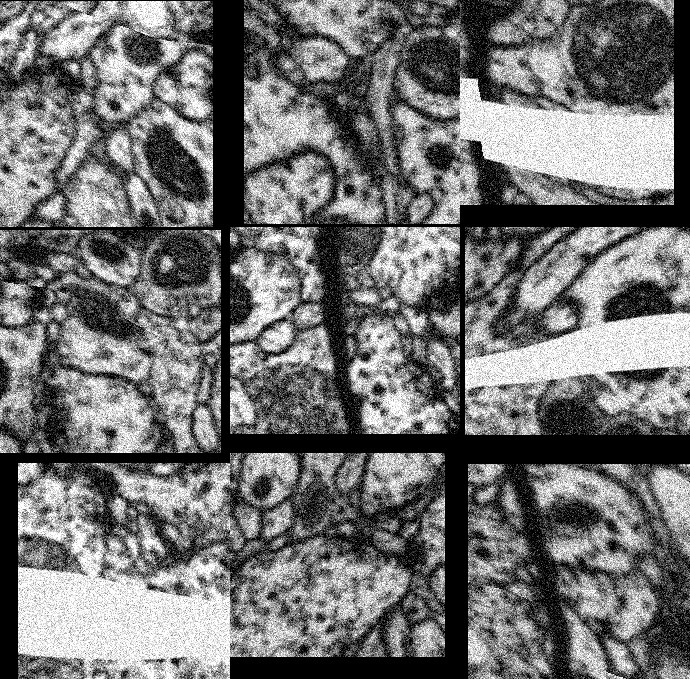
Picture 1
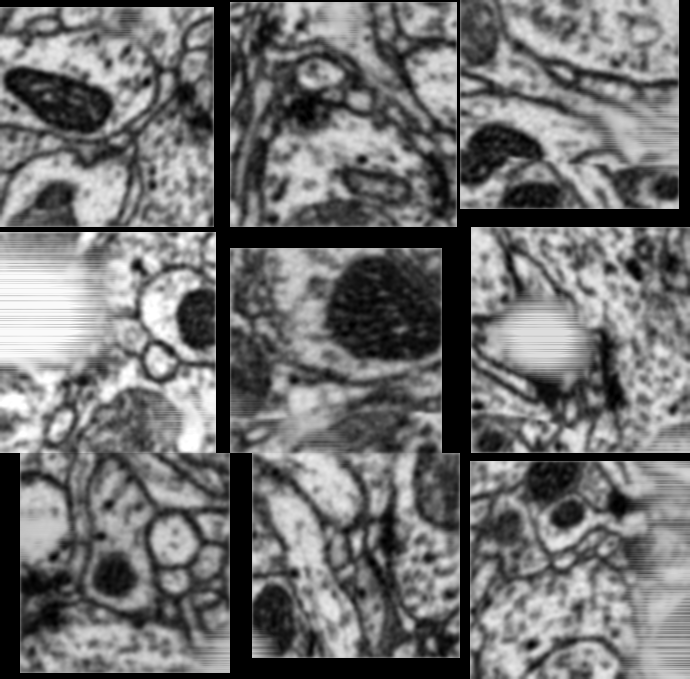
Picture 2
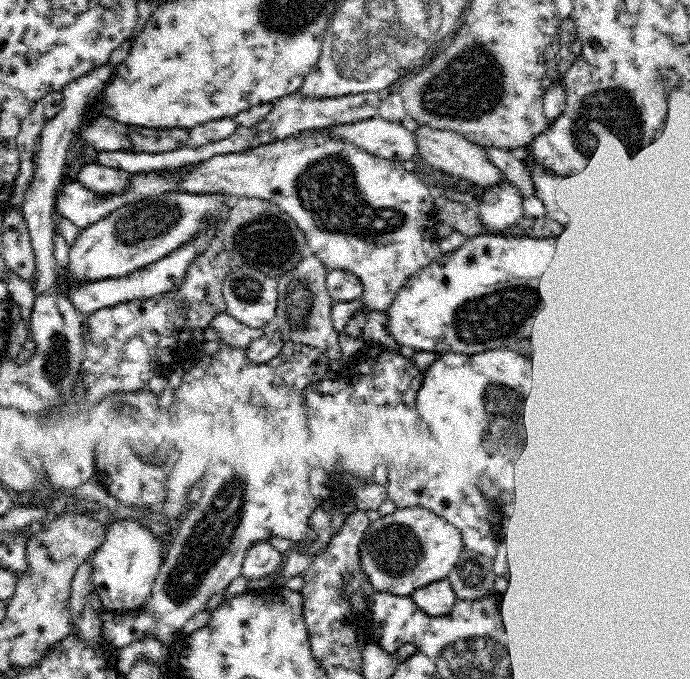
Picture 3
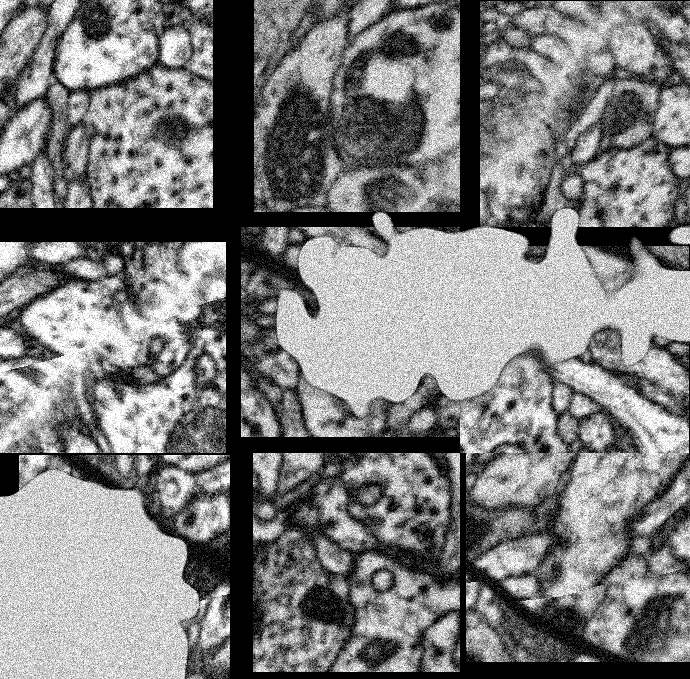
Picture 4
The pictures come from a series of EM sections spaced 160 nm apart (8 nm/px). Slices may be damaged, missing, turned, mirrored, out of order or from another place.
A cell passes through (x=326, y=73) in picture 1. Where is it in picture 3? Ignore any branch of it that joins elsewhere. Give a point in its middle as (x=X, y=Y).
(x=262, y=560)

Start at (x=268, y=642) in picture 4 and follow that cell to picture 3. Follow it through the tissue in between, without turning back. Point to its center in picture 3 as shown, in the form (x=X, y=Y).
(x=333, y=633)

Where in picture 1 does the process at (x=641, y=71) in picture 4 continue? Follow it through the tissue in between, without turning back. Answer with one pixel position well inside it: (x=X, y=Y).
(x=448, y=71)

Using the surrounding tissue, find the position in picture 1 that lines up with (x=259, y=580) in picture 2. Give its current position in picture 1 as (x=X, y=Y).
(x=183, y=114)

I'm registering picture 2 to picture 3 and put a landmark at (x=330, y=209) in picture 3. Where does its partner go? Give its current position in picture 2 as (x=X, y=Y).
(x=469, y=165)

